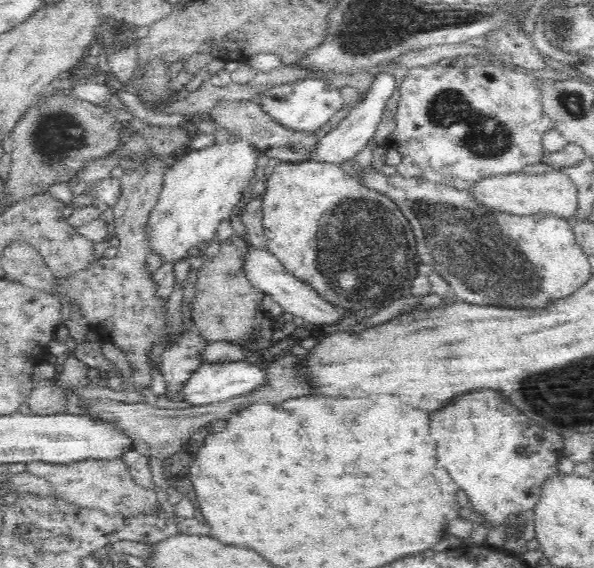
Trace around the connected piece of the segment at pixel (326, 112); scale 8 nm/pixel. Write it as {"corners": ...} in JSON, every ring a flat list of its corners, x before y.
{"corners":[[318,79,274,87,262,94,258,102,266,117,282,124,287,130,314,133,342,109,344,101,339,88,328,85,326,80]]}

